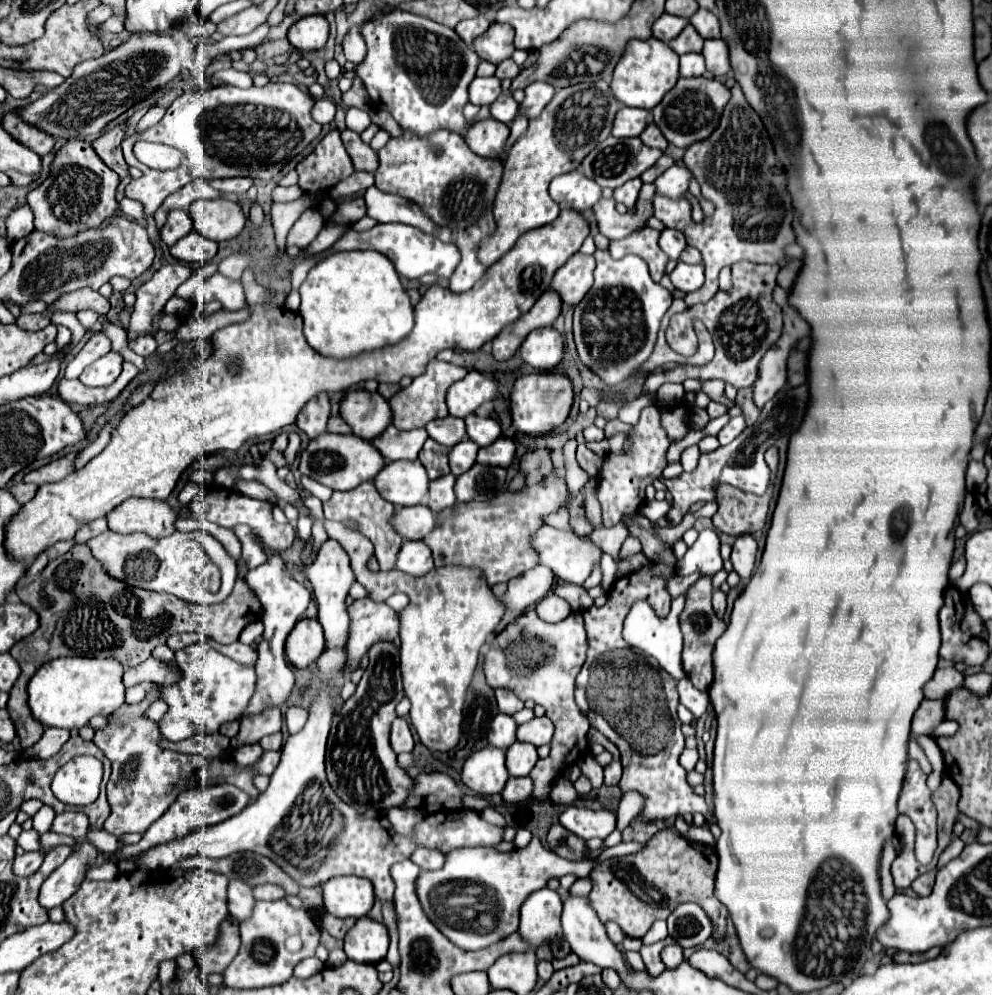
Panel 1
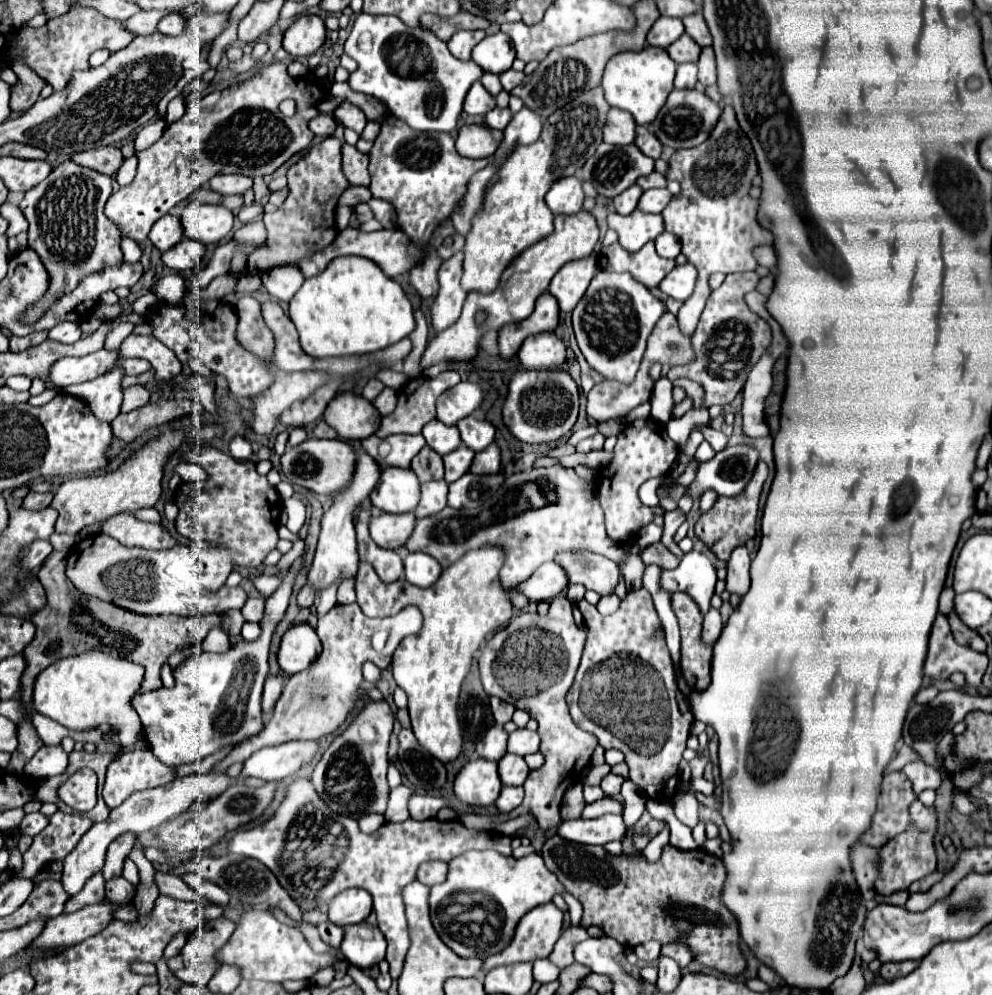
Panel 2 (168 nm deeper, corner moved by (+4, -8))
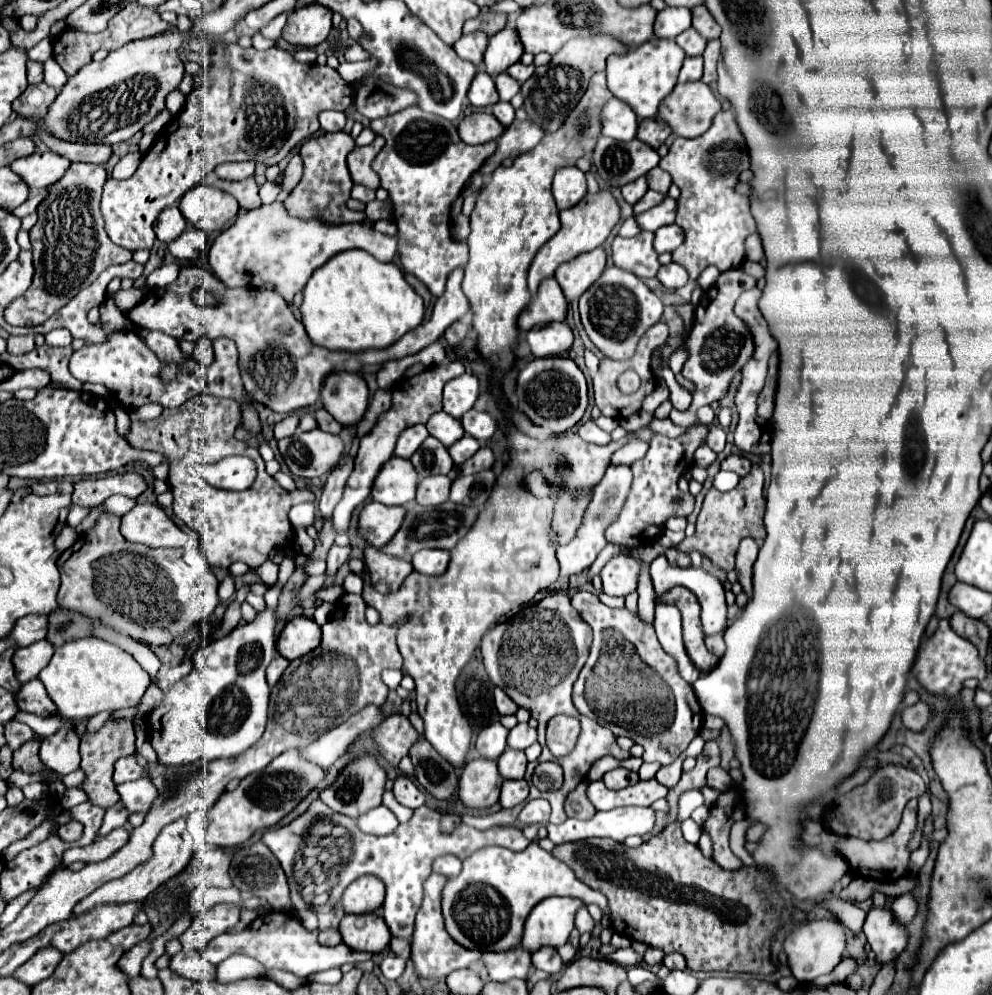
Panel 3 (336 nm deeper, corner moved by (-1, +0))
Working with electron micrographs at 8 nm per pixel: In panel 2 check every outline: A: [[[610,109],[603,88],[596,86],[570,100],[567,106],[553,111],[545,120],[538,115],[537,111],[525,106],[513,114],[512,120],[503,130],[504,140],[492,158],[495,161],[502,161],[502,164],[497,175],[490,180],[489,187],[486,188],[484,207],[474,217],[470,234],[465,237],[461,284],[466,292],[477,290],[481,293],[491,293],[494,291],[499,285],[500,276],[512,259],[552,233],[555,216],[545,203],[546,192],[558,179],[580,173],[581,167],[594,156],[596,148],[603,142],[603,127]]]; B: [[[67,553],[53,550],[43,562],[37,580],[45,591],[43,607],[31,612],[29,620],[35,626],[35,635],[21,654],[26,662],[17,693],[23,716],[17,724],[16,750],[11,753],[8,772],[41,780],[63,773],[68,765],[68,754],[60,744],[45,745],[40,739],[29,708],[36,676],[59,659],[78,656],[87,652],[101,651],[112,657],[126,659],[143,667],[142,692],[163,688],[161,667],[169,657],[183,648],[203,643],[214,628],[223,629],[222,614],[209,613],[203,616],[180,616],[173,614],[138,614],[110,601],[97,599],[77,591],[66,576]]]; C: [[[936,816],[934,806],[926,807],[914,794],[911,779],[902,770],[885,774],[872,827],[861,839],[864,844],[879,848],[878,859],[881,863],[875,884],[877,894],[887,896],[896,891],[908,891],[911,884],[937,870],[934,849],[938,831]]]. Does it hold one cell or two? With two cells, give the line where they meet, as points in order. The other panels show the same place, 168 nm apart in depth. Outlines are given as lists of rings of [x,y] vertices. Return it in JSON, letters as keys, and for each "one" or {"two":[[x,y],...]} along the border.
{"A":{"two":[[543,120],[538,137],[533,142],[517,144],[505,156],[503,161]]},"B":{"two":[[44,744],[25,763],[22,769],[24,774]]},"C":{"two":[[917,799],[909,805],[911,825],[906,830],[895,834],[879,848]]}}

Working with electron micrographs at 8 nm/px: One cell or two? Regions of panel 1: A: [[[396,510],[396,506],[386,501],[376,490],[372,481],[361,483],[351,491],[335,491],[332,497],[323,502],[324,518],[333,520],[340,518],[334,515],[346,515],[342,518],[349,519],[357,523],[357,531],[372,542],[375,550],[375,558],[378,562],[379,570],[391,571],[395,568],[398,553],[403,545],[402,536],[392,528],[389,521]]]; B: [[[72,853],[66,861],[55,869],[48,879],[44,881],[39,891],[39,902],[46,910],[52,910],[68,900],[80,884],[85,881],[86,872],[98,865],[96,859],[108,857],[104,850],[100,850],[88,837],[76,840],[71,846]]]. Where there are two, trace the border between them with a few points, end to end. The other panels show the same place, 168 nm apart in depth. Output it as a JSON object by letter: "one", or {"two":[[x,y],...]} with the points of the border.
{"A":"one","B":"one"}

